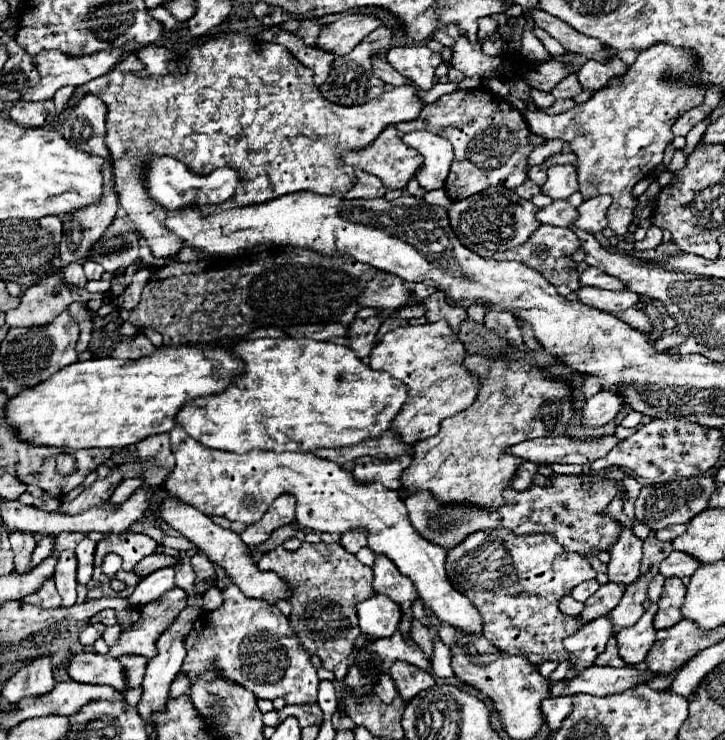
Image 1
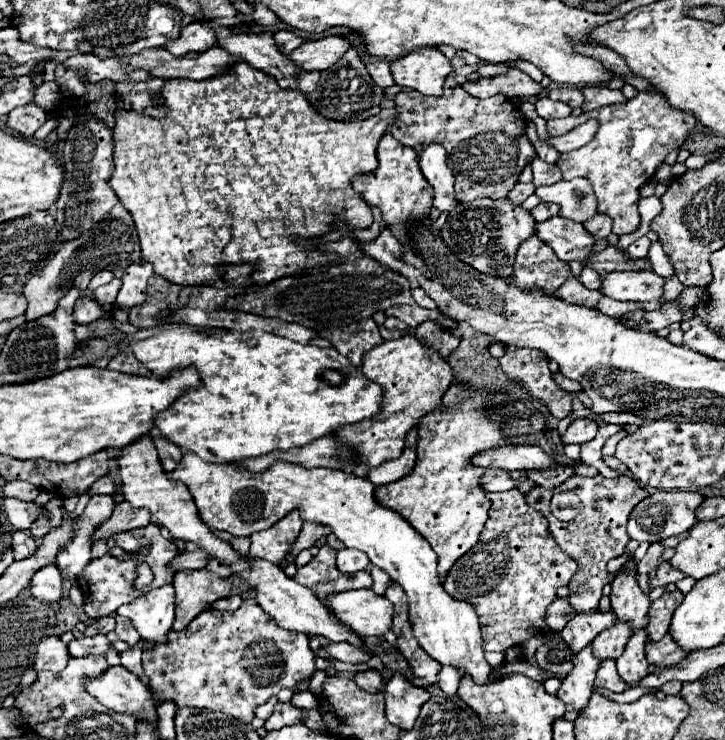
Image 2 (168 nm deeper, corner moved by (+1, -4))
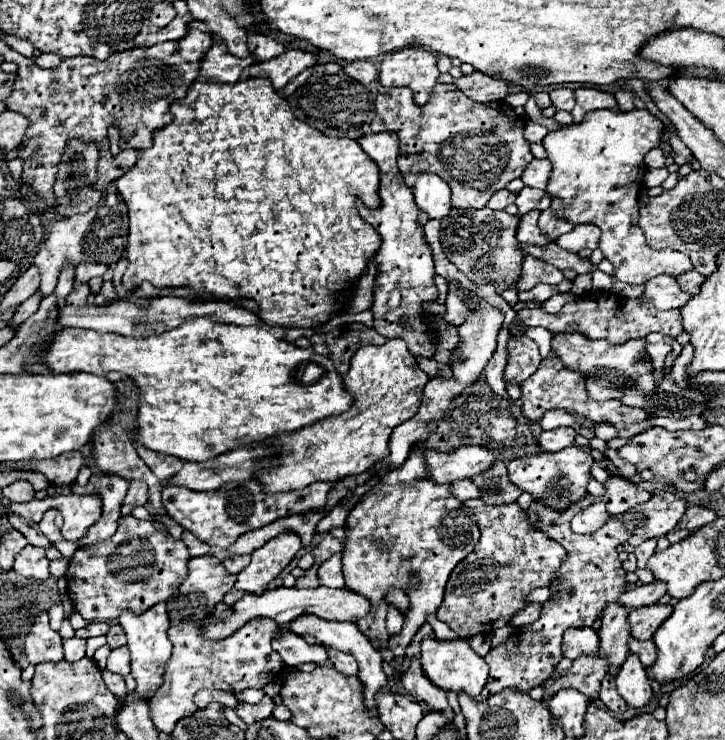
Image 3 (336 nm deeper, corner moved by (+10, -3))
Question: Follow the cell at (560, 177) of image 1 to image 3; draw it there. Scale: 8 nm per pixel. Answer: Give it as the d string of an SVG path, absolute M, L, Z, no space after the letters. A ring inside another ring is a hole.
M552 199L552 207L548 211L544 211L540 215L540 221L538 221L540 231L544 231L544 235L548 235L552 241L556 241L560 235L564 235L564 233L568 233L568 231L574 229L572 223L566 223L564 219L560 219L560 217L554 215L554 211L560 207L560 203L562 203L560 199Z

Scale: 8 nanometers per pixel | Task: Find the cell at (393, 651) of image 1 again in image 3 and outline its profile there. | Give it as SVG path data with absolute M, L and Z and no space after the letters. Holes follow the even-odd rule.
M284 629L280 635L276 635L272 639L272 647L274 651L280 653L282 661L288 667L296 667L300 663L316 663L316 665L326 665L328 661L328 653L326 647L322 645L308 645L300 635Z

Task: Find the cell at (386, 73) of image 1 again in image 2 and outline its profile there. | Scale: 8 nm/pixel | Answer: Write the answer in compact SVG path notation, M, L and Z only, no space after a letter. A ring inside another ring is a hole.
M385 60L371 62L371 64L367 64L367 70L369 70L369 74L371 74L371 78L375 80L377 86L389 88L389 86L395 84L395 80L391 76L391 70L389 70L389 62L385 62Z

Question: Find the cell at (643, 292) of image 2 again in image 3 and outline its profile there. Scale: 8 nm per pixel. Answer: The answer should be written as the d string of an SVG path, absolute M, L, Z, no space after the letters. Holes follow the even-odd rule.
M658 275L654 279L650 279L644 291L644 297L654 301L654 305L658 309L674 309L674 307L682 307L692 295L682 291L682 287L678 285L676 277L668 277L668 275Z

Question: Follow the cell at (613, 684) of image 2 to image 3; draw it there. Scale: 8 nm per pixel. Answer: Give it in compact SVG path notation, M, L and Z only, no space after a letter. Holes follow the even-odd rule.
M606 675L604 681L602 681L600 701L602 701L610 711L614 711L614 713L624 713L624 711L626 711L626 703L624 703L624 699L618 695L612 675Z

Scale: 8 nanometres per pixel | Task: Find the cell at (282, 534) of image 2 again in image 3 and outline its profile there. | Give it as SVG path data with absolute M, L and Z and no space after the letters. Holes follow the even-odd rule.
M284 531L282 535L270 539L262 549L256 549L252 553L250 565L238 573L236 589L252 595L262 595L278 577L278 573L296 557L300 547L300 539L290 531Z

